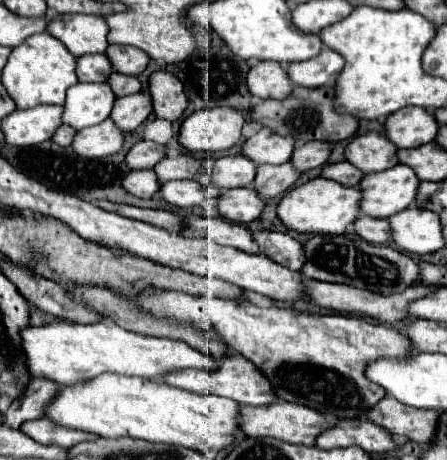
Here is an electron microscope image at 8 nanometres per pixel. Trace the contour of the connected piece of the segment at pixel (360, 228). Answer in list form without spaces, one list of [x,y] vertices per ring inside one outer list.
[[[359,216],[355,220],[355,234],[359,234],[361,238],[365,238],[371,244],[383,244],[385,240],[391,238],[389,222],[371,218],[371,216]]]

